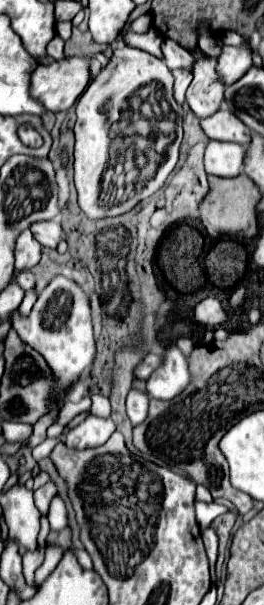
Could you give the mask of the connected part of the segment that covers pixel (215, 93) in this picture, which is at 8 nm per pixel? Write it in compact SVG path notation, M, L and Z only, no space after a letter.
M198 47L190 51L194 57L192 65L192 83L186 91L186 103L194 111L196 117L210 117L220 109L222 93L224 93L224 81L216 73L216 59L204 55Z

